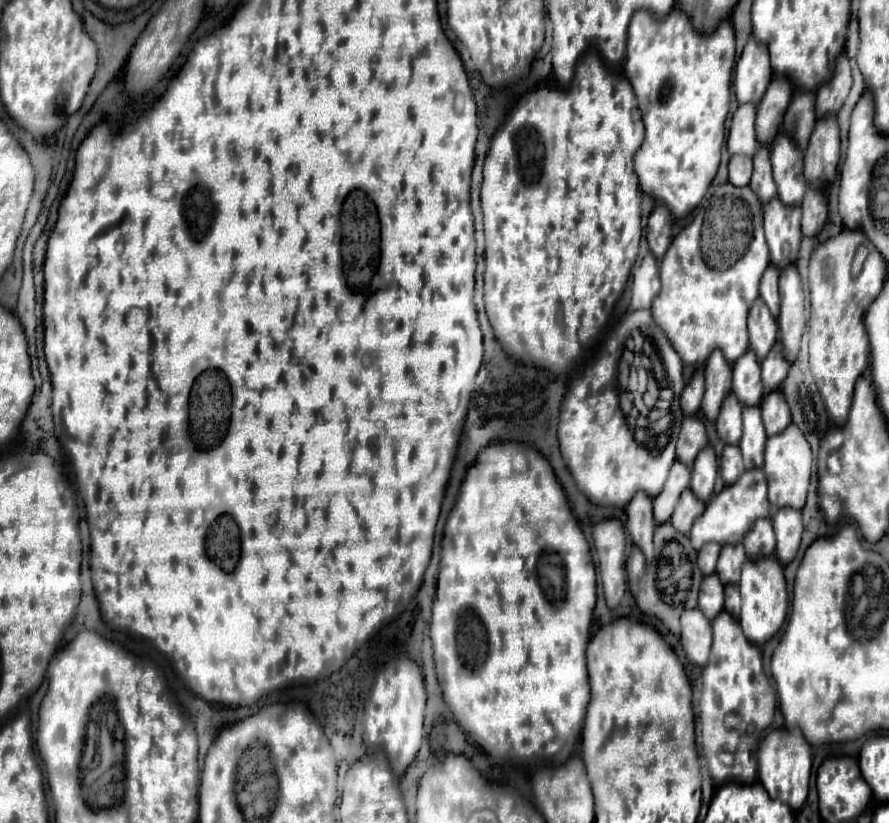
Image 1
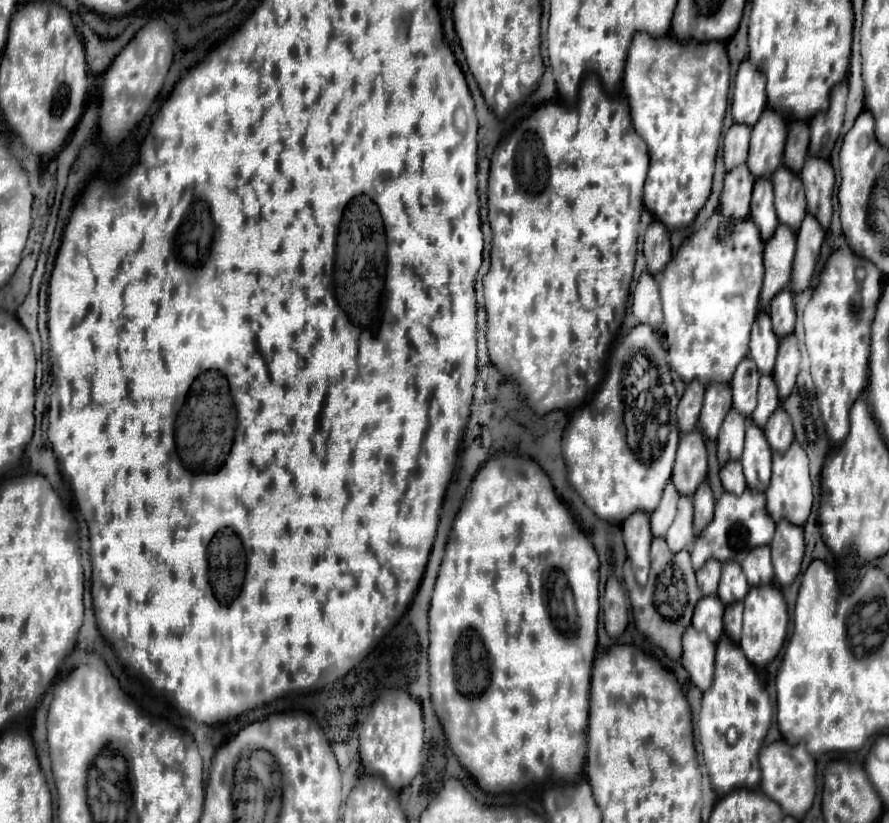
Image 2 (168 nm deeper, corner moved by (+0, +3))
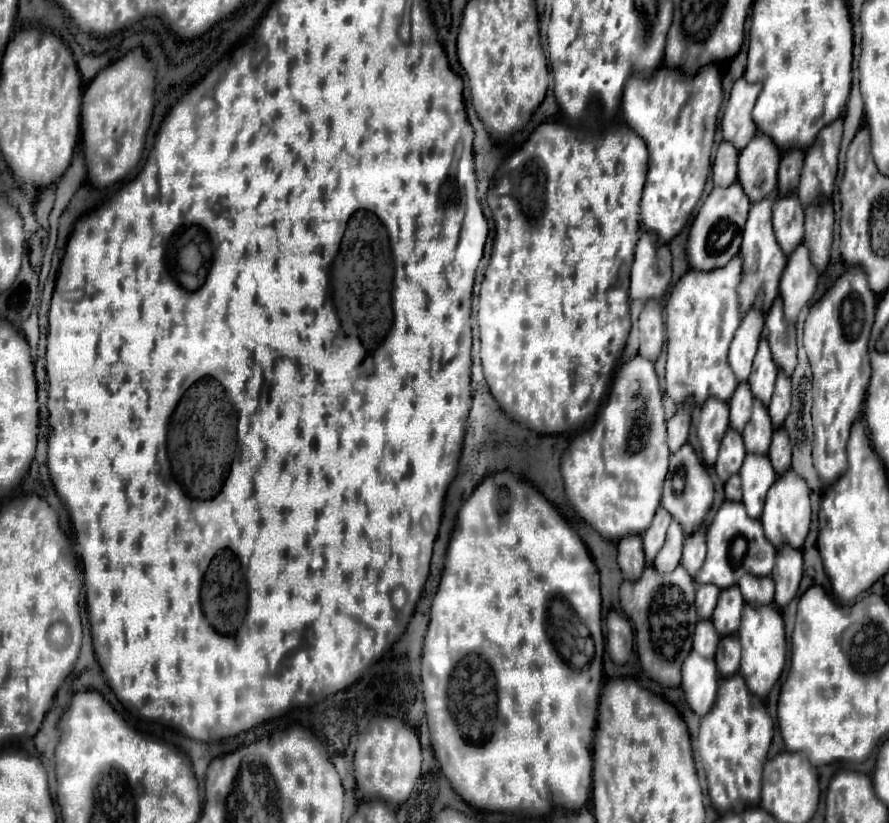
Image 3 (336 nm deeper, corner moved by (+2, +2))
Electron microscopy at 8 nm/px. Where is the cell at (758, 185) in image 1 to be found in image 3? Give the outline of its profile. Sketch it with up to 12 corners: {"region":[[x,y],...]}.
{"region":[[772,198],[750,206],[740,246],[740,312],[760,294],[766,314],[786,256],[772,232]]}

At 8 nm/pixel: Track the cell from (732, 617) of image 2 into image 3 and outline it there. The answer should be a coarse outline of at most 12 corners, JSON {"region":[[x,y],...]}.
{"region":[[736,636],[718,644],[716,666],[720,678],[734,676],[740,668]]}

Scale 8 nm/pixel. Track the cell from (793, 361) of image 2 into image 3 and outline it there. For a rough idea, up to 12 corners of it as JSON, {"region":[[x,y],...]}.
{"region":[[778,372],[768,406],[772,426],[784,424],[790,412],[790,380]]}

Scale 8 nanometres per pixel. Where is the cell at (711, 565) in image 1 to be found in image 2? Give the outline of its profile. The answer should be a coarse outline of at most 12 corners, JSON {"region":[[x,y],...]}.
{"region":[[712,557],[696,571],[702,595],[716,595],[722,563]]}

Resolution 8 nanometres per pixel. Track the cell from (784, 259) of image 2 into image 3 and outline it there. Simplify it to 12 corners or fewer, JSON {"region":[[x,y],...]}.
{"region":[[760,302],[742,318],[728,362],[746,382],[764,328]]}

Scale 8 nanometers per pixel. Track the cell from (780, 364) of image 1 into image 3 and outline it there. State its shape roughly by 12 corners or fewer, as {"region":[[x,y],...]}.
{"region":[[756,400],[742,440],[746,452],[768,454],[772,422]]}

